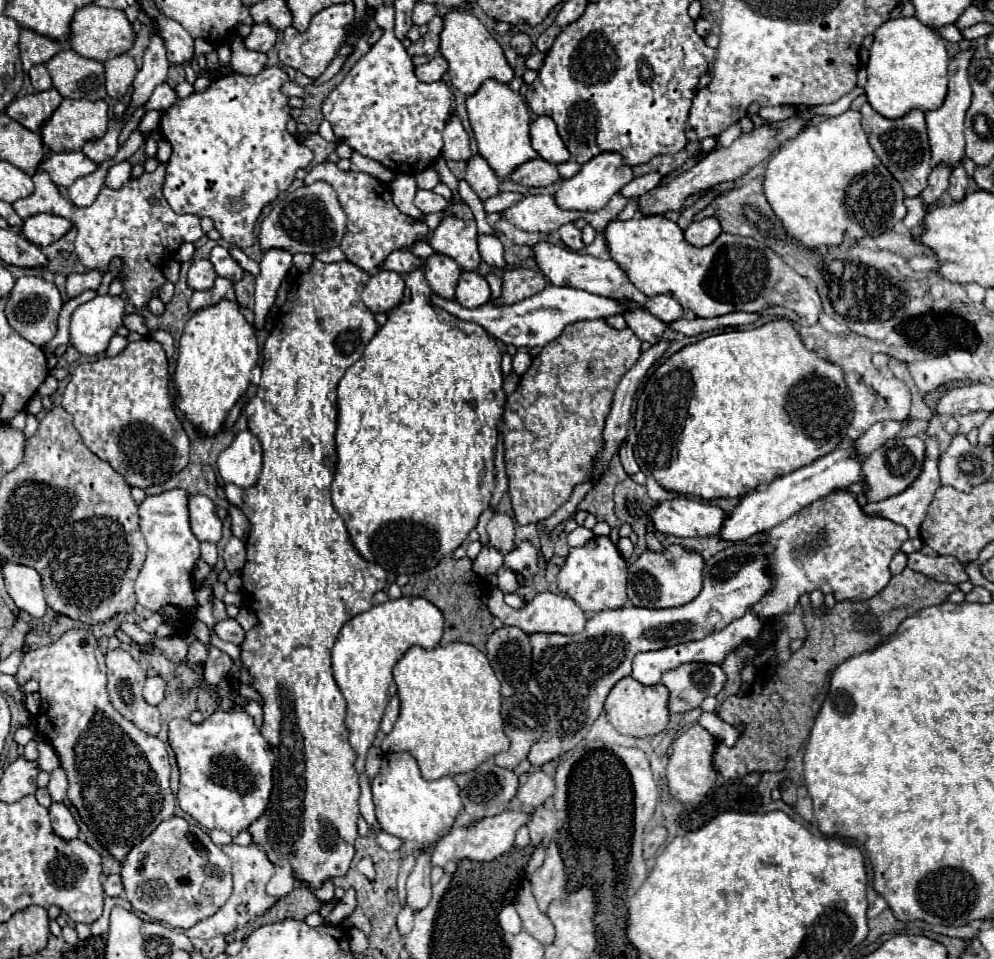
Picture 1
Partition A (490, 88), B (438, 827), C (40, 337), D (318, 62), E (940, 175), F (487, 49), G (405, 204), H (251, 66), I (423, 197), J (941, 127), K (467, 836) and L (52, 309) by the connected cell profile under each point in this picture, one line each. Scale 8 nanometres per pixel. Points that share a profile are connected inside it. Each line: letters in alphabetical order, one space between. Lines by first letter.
A
B
C L
D
E
F
G
H
I
J
K

